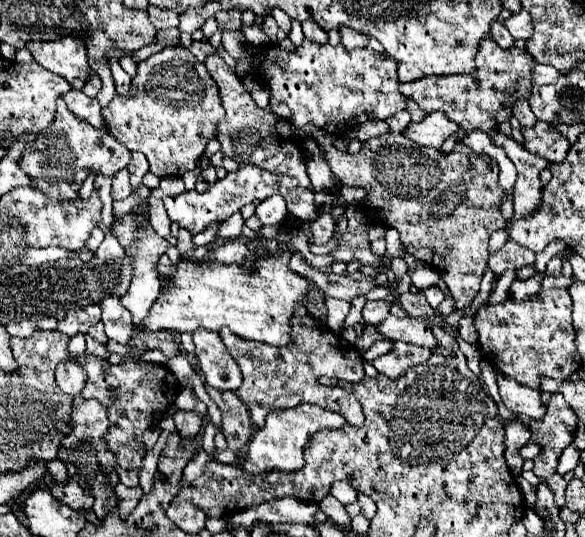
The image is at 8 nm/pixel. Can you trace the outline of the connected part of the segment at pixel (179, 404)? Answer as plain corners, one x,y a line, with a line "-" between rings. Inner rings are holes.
181,389
177,399
175,399
175,407
181,411
197,411
201,417
207,415
207,407
197,399
197,395
191,389

